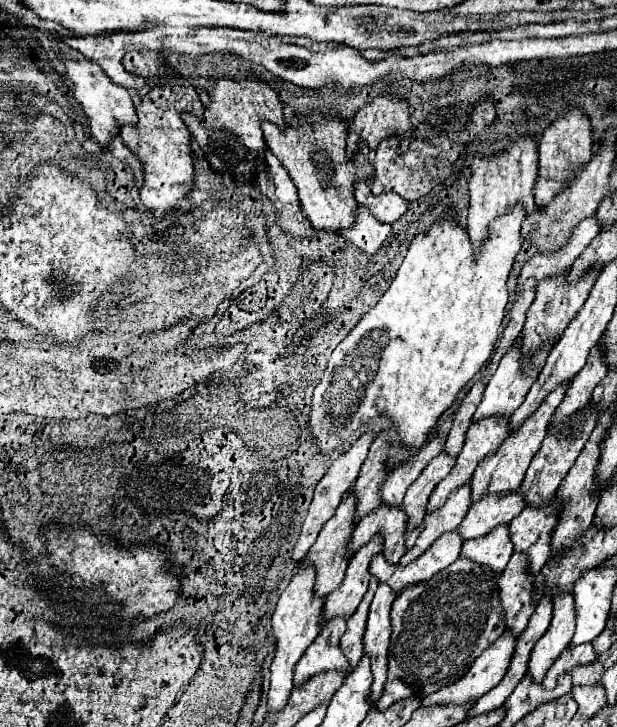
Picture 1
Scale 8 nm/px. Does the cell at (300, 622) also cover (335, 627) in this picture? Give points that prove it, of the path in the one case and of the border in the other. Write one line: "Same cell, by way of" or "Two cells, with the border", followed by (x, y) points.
Two cells, with the border (293, 685), (294, 668), (298, 660), (302, 658), (308, 646), (320, 634), (324, 626)

